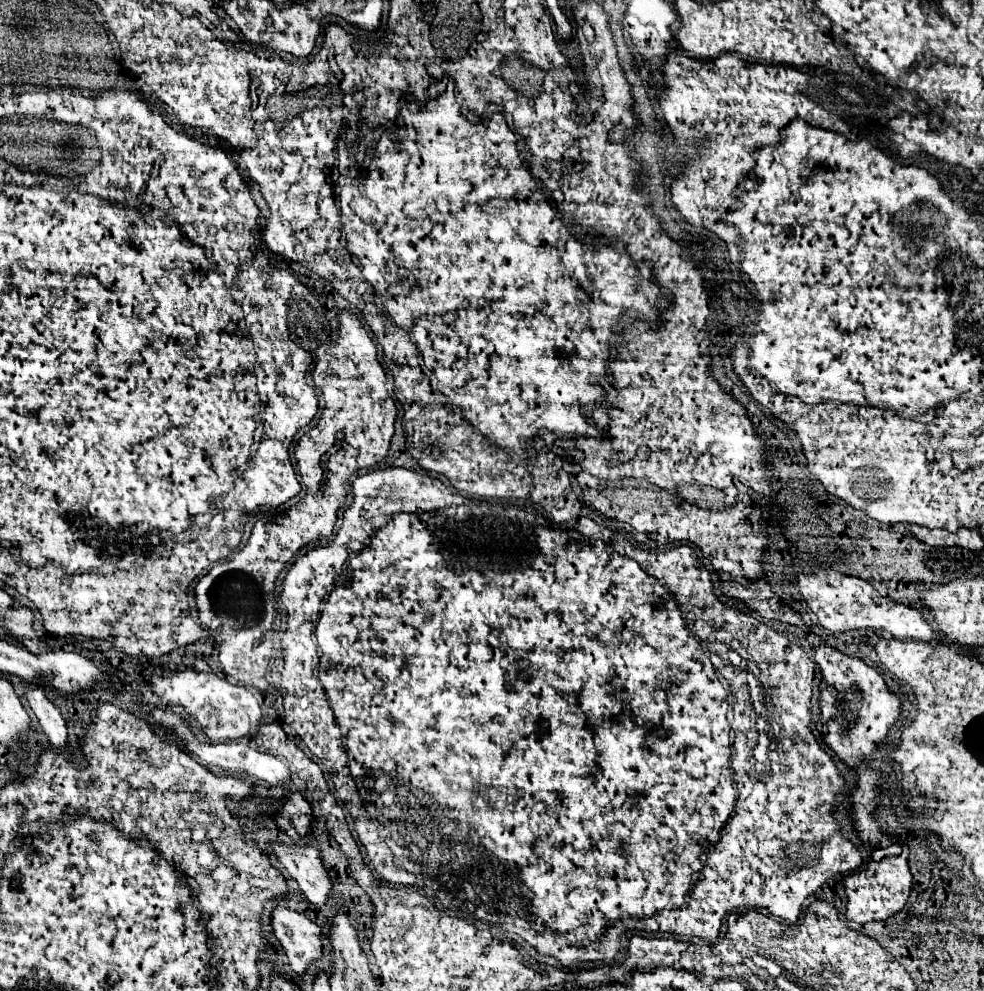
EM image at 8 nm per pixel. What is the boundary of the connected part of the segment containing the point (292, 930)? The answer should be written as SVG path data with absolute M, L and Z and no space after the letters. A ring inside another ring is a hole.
M274 906L270 926L296 974L304 974L308 962L320 958L322 932L302 912L296 912L286 906Z

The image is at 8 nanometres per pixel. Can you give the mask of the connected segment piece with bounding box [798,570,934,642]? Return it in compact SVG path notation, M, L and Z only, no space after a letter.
M818 570L814 574L798 574L798 586L802 598L808 602L810 610L818 616L818 622L830 632L848 632L854 628L880 628L890 632L898 640L914 638L922 642L932 642L934 632L928 620L924 618L922 610L880 596L866 580L846 576L840 572Z

